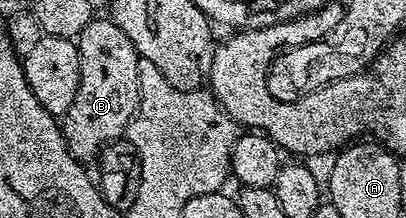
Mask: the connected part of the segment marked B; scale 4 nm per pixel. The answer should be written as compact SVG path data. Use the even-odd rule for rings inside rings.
M94 17L78 37L80 84L74 105L62 117L62 130L68 152L81 161L95 160L107 143L125 134L140 106L139 53L130 37L114 25L111 18Z

